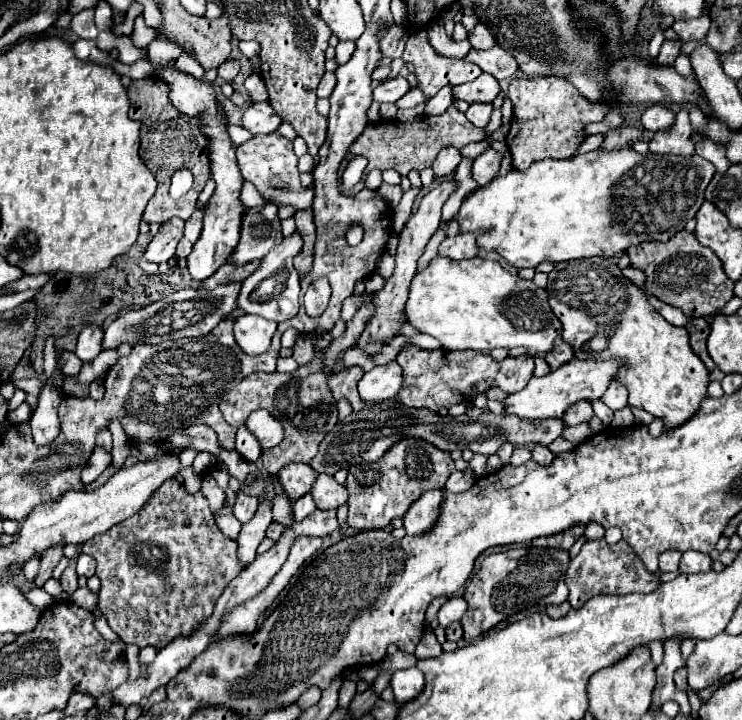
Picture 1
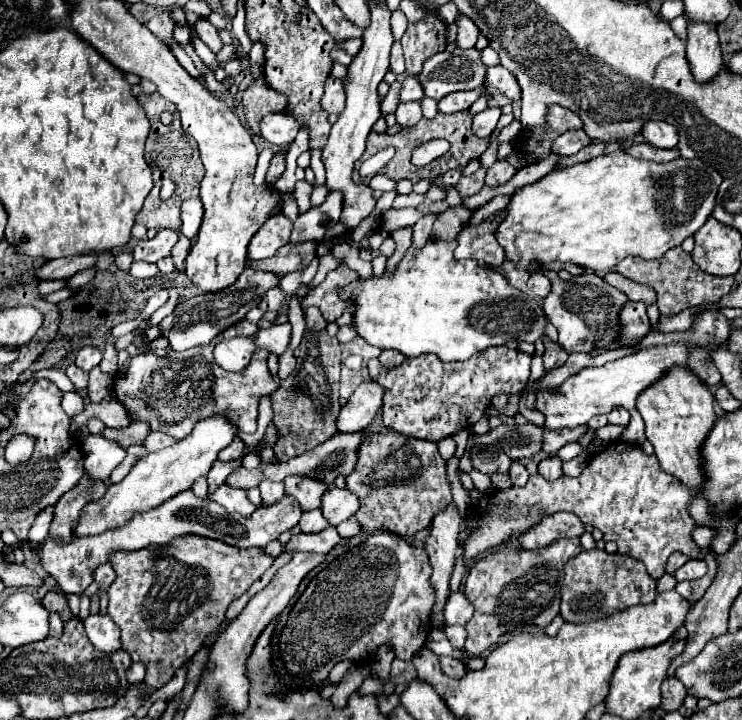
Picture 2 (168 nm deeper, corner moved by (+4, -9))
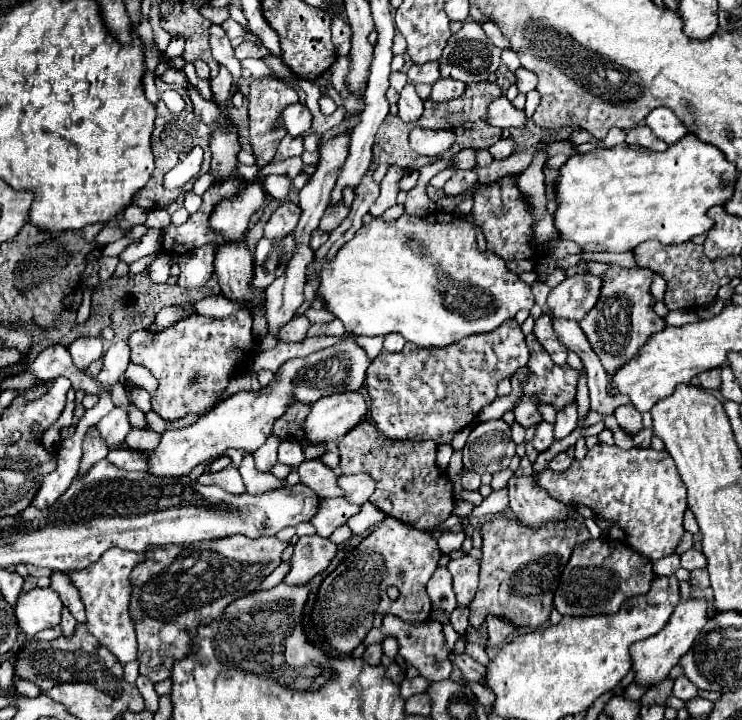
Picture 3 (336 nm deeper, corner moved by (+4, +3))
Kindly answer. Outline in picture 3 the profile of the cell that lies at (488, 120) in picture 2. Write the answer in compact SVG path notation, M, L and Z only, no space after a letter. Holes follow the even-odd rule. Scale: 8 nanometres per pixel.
M502 96L498 100L494 100L494 104L490 104L488 110L488 124L496 126L496 128L524 128L528 122L526 112L518 110L512 106L512 102Z

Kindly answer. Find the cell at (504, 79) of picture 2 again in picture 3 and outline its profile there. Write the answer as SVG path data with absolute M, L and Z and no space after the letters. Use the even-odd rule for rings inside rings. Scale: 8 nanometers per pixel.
M518 68L516 72L514 72L514 76L516 76L516 86L518 86L518 90L520 92L530 92L530 90L534 90L536 88L536 84L538 84L538 78L536 78L536 74L534 72L530 72L530 70L524 70L524 68Z

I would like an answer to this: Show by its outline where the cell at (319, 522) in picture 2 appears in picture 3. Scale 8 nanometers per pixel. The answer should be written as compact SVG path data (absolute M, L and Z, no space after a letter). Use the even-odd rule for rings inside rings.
M328 498L322 508L318 508L318 516L314 516L312 524L316 526L322 538L328 538L336 528L344 526L346 520L360 512L358 504L350 504L344 498Z

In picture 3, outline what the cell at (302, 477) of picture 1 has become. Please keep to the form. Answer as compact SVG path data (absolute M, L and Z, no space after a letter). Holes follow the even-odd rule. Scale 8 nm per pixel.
M318 458L302 462L298 466L298 474L300 474L302 484L306 484L308 488L314 488L314 492L318 492L326 498L344 494L342 488L338 486L338 476L334 474L334 470L328 468L326 464L322 464Z

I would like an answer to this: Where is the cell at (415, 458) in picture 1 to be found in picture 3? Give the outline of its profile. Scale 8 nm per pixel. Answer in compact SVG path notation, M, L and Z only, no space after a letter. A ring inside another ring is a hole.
M360 422L338 442L340 472L372 474L376 480L372 502L386 516L392 516L416 530L434 532L454 508L452 482L436 466L436 444L432 440L426 440L426 444L382 444L374 432L376 428L370 422Z

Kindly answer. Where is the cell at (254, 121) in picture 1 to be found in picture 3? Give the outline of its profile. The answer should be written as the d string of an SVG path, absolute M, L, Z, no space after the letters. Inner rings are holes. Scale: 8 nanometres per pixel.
M294 104L294 106L288 106L282 112L280 122L286 128L286 132L296 138L296 136L306 134L310 130L310 126L312 126L312 114L310 114L310 110L304 104Z

